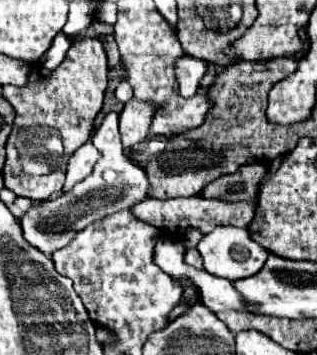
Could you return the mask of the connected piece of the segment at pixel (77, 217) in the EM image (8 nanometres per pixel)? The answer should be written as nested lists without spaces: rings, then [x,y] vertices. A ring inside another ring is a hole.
[[[108,113],[104,117],[102,125],[94,131],[94,145],[102,153],[102,159],[96,163],[90,177],[86,177],[82,183],[76,183],[68,193],[62,193],[56,199],[32,203],[24,217],[20,217],[24,237],[48,257],[54,251],[66,247],[70,239],[74,239],[74,231],[82,231],[90,223],[146,199],[148,177],[126,157],[128,151],[122,147],[118,133],[118,113]]]

